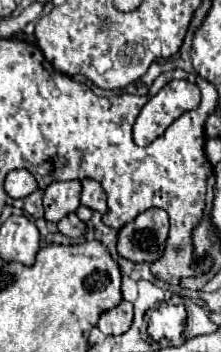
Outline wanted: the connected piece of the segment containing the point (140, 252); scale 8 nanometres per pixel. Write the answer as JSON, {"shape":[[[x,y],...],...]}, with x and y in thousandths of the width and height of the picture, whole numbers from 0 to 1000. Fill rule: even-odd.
{"shape":[[[729,591],[638,602],[602,631],[529,653],[529,722],[611,750],[692,750],[738,727],[765,670],[765,619]]]}

